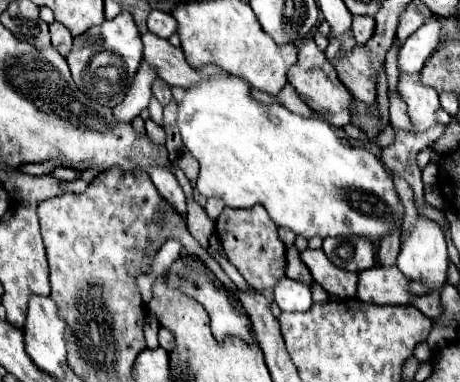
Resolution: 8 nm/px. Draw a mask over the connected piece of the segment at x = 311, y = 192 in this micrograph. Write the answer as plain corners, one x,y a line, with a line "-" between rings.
216,75
216,77
206,77
204,81
200,81
198,85
190,85
184,91
184,99
178,101
178,129
182,135
182,141
186,145
186,149
198,159
200,163
200,175
198,175
198,191
204,197
216,197
222,199
226,203
226,207
234,207
234,209
248,209
254,205
262,205
270,219
276,225
288,227
292,229
296,235
304,235
306,239
320,235
320,237
332,237
332,235
360,235
360,237
368,237
370,241
380,241
396,223
396,207
398,207
398,195
394,191
394,183
392,183
392,175
388,177
382,161
370,153
364,147
350,147
350,145
342,145
340,137
334,133
334,129
318,117
302,117
292,113
290,109
286,109
284,105
262,105
260,101
250,97
250,85
248,81
244,81
242,77
236,75

